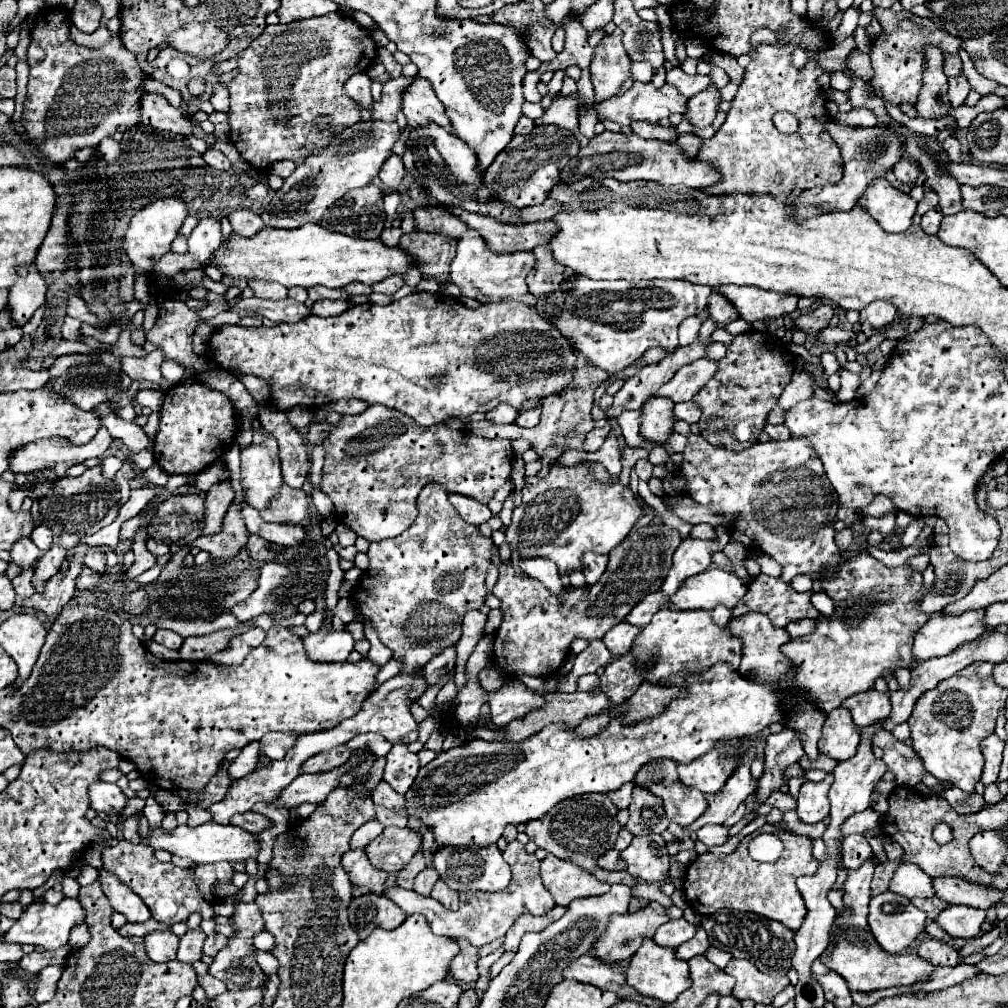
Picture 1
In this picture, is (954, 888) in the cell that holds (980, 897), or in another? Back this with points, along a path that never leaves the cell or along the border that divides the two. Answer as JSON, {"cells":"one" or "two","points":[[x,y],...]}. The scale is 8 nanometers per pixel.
{"cells":"one","points":[[954,889]]}

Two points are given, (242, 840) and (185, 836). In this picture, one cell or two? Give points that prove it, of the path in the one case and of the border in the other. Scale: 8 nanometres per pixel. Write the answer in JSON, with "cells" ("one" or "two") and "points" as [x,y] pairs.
{"cells":"one","points":[[229,846]]}

